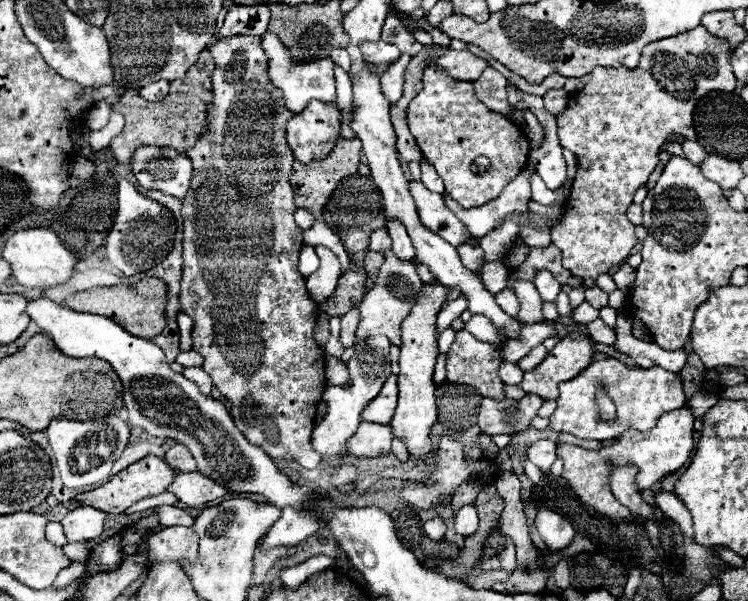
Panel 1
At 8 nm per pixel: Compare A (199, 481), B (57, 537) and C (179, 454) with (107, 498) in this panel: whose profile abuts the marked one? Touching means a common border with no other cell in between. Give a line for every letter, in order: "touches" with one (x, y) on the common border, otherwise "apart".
A: touches (171, 481)
B: apart
C: touches (169, 465)

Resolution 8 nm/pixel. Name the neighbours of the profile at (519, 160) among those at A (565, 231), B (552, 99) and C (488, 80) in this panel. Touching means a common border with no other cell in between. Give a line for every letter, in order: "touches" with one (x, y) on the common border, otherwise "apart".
A: apart
B: apart
C: touches (486, 105)

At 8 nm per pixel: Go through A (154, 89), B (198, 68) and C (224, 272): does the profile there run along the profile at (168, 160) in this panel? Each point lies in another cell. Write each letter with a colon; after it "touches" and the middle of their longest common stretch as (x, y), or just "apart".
A: apart
B: touches (157, 146)
C: touches (191, 175)

